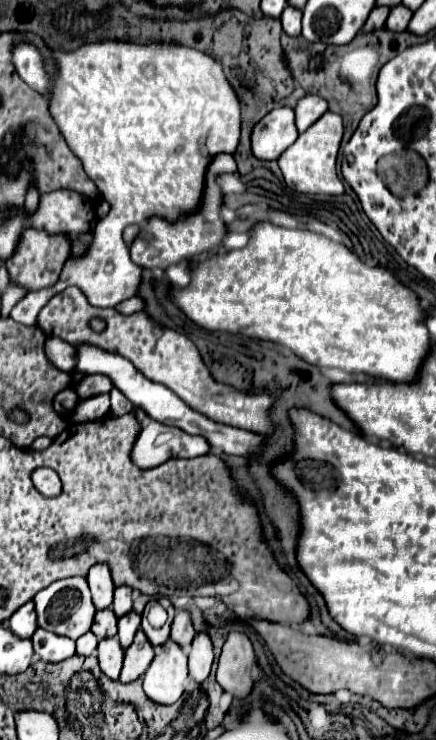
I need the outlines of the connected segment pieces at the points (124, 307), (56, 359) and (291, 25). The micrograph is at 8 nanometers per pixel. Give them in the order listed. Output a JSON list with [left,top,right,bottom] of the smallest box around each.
[[115,298,143,314],[45,338,75,372],[281,6,301,36]]

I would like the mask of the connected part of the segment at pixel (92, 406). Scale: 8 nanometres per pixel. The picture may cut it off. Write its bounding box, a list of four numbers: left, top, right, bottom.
[75,394,109,422]

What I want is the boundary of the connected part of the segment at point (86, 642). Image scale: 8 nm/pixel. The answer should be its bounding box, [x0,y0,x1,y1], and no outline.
[77,632,97,656]

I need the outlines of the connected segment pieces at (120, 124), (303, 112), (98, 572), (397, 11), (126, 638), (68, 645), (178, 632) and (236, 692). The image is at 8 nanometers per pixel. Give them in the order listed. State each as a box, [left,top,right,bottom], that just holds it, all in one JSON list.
[[11,40,239,276],[295,96,327,132],[87,564,113,610],[385,4,413,32],[117,612,141,650],[31,628,75,662],[171,612,195,648],[217,632,255,700]]

